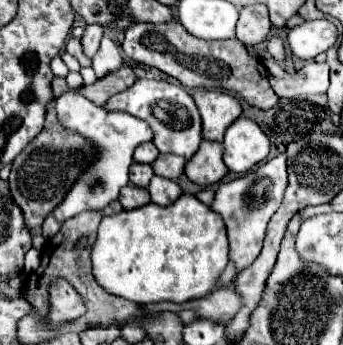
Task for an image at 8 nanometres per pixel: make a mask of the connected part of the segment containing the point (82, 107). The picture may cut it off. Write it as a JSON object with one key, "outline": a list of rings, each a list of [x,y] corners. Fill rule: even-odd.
{"outline":[[[76,92],[62,94],[56,100],[56,112],[58,112],[58,120],[62,122],[62,126],[82,134],[84,138],[88,138],[100,150],[96,162],[78,178],[78,182],[66,194],[64,202],[54,210],[56,220],[66,222],[68,218],[74,218],[80,212],[102,210],[112,200],[116,200],[120,188],[124,188],[128,184],[128,168],[132,164],[134,148],[138,144],[150,142],[154,138],[154,134],[144,120],[140,120],[140,118],[128,114],[128,112],[100,108],[100,106],[92,104],[88,98],[76,94]]]}

